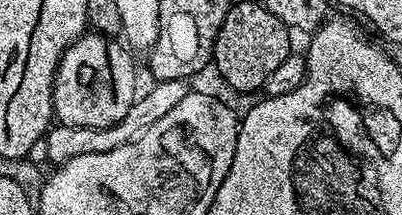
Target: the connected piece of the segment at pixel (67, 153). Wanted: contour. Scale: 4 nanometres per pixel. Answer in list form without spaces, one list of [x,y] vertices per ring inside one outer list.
[[[185,80],[154,81],[152,85],[153,87],[146,94],[144,91],[140,97],[134,100],[131,108],[127,108],[127,116],[123,116],[123,120],[119,120],[119,124],[113,124],[107,128],[54,125],[43,139],[46,156],[53,161],[53,164],[60,164],[91,152],[111,152],[113,148],[123,148],[123,144],[135,142],[144,136],[156,122],[163,120],[163,116],[167,116],[167,112],[171,112],[171,108],[175,108],[175,104],[179,104],[179,100],[183,100],[183,96],[187,96],[191,92],[190,83]]]

